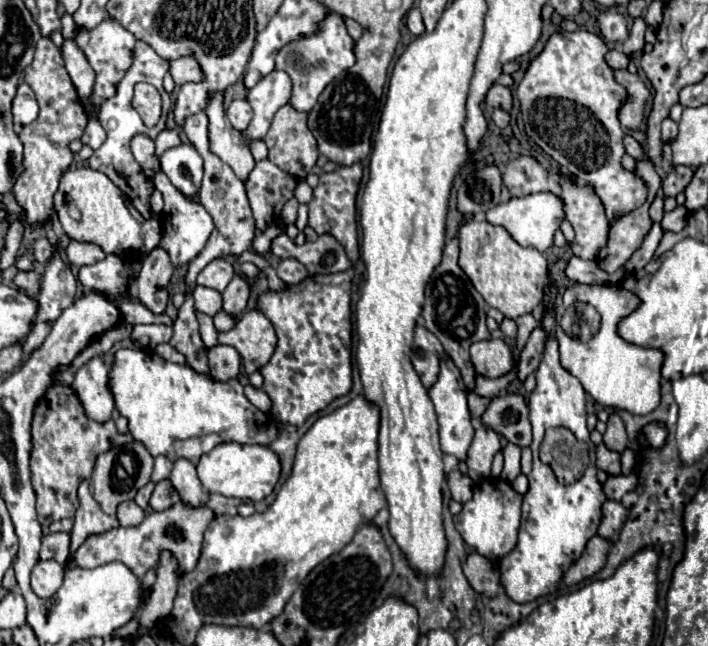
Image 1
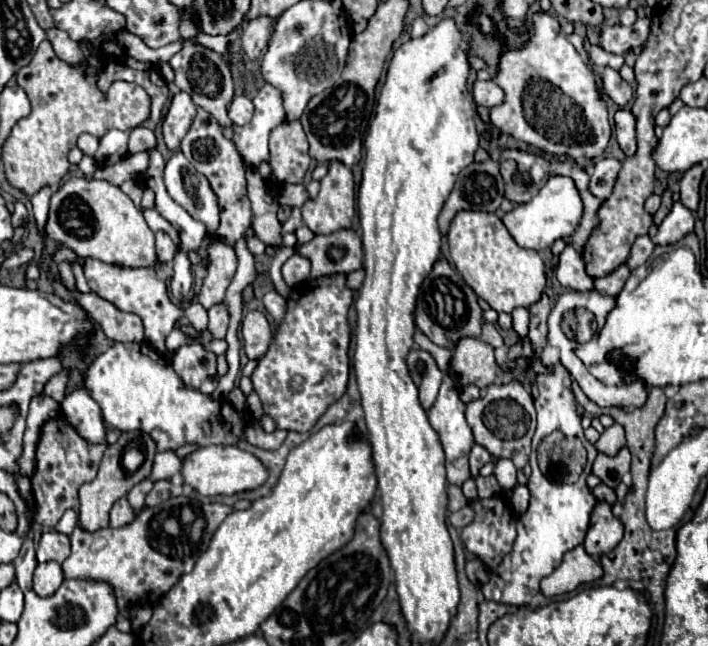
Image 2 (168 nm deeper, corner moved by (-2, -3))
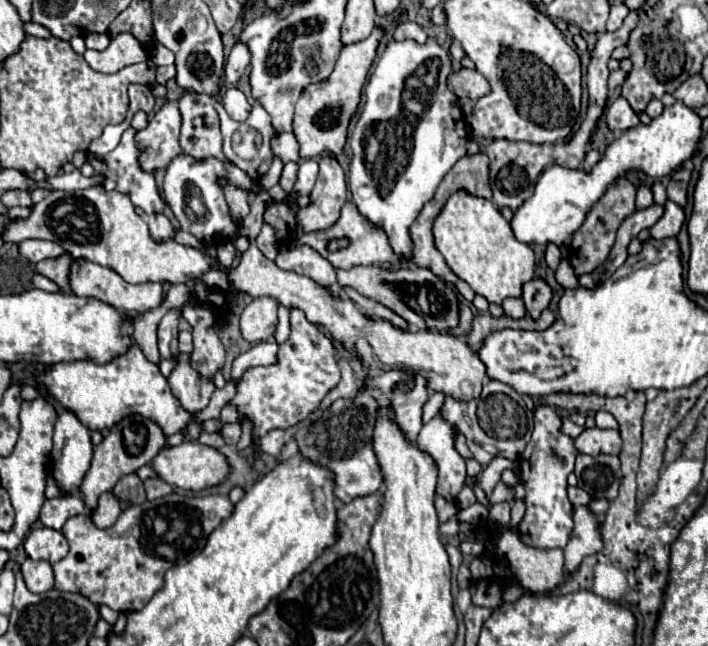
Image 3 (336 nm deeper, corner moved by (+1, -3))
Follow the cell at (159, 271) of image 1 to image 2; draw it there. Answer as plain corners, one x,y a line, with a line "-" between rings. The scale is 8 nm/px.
156,231
156,253
158,253
158,259
162,265
172,261
176,255
176,245
164,231

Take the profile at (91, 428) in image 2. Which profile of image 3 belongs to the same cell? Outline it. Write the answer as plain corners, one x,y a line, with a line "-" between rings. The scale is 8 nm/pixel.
69,409
57,417
51,459
53,475
61,491
69,495
79,493
79,485
93,459
93,443
89,429

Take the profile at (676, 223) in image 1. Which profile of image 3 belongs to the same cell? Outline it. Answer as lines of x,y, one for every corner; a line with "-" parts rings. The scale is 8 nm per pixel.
667,201
665,203
665,213
663,217
655,223
655,227
651,227
651,235
653,239
667,239
667,237
677,237
681,227
685,223
685,213
683,209
673,203
673,201

